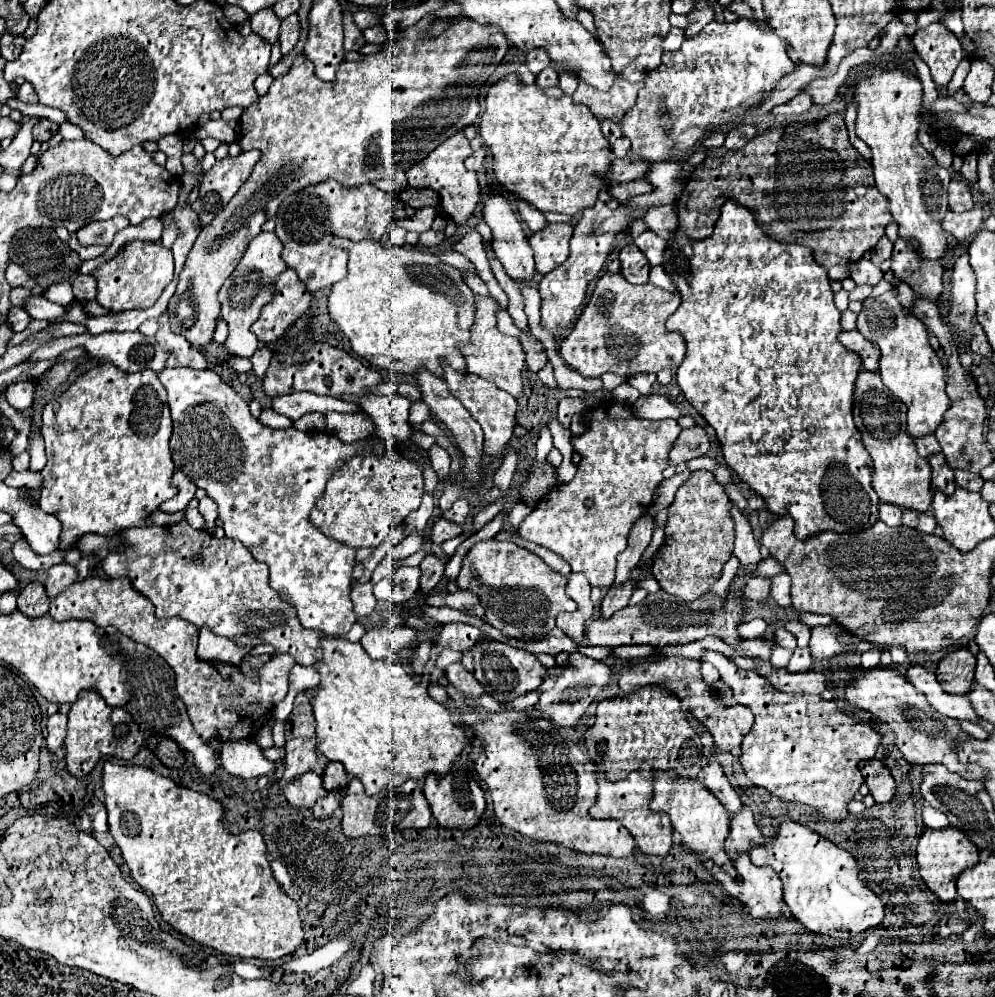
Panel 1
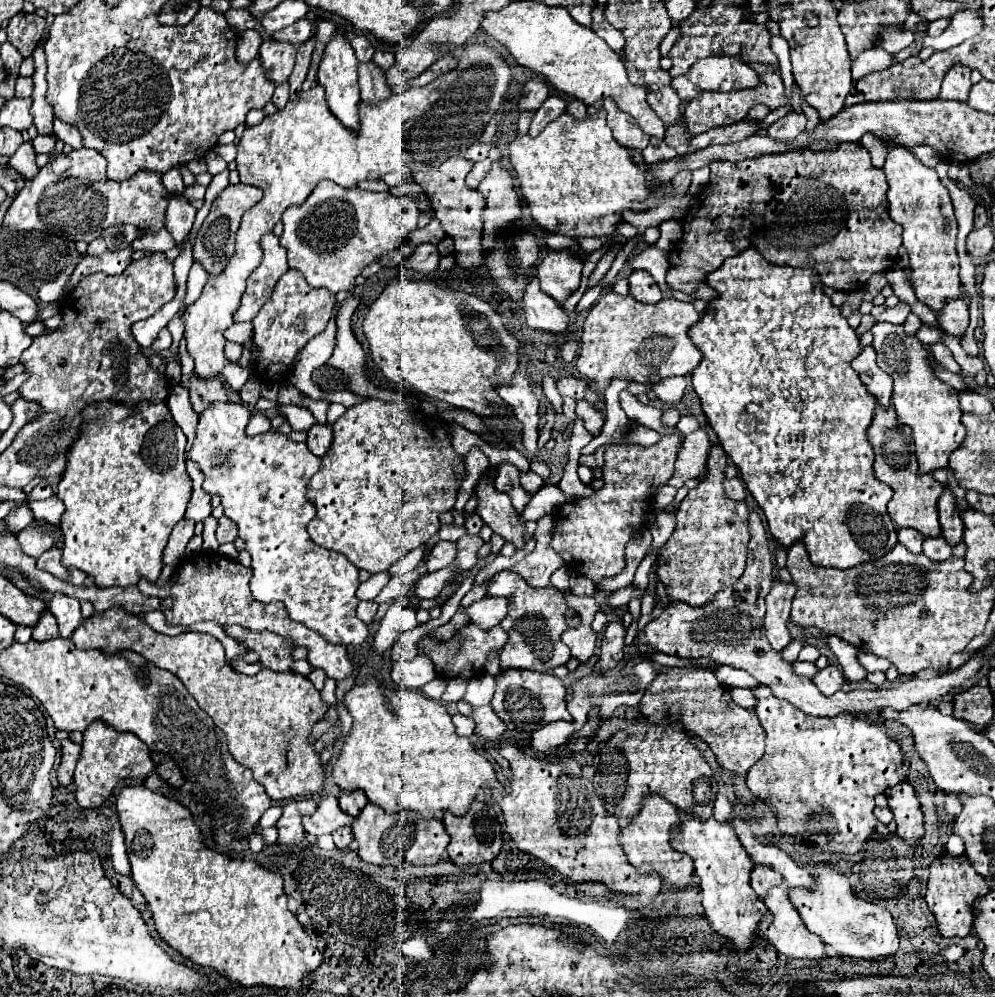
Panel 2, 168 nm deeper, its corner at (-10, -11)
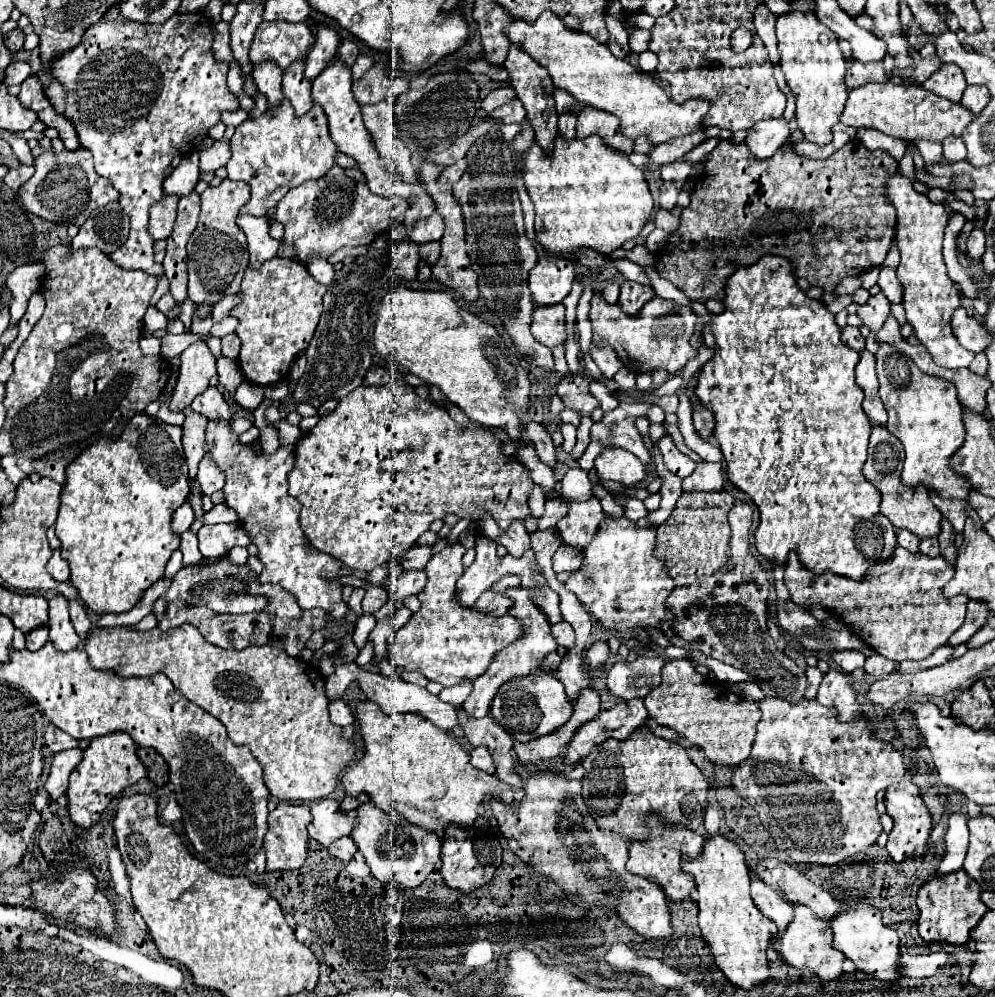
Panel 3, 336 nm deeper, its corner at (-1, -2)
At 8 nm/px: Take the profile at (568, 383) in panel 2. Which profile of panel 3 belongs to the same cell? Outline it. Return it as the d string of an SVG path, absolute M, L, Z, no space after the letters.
M573 373L561 377L561 381L557 383L557 393L563 397L569 409L585 415L591 415L591 411L599 405L597 399L589 393L589 379Z

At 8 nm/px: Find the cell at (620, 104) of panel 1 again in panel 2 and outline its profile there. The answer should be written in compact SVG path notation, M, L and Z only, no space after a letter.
M604 100L604 102L598 102L594 106L588 106L588 116L594 116L600 108L606 110L606 122L608 122L608 126L612 130L612 136L624 148L628 148L632 152L642 152L648 146L650 136L640 130L640 126L634 122L634 118L630 118L630 114L620 112L614 106L612 100Z

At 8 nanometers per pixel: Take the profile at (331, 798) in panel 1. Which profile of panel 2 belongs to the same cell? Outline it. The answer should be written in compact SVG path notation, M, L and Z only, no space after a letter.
M344 826L344 828L338 828L334 834L334 844L338 850L348 850L350 844L352 844L352 830L350 826Z

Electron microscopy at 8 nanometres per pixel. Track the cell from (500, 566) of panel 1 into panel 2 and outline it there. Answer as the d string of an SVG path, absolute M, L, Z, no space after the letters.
M504 570L494 574L488 580L488 596L504 596L508 598L508 616L500 622L508 632L508 644L500 652L500 670L522 668L536 672L550 672L550 668L562 666L570 660L570 650L560 640L560 634L580 624L580 616L574 620L566 620L566 600L560 590L554 586L548 588L530 588L518 574Z

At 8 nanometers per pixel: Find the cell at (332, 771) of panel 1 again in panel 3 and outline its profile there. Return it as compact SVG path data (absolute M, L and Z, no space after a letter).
M361 793L361 795L357 795L357 797L351 797L351 795L347 795L343 801L341 801L341 807L343 807L343 811L351 811L351 809L357 809L361 803L365 803L365 801L369 801L369 797L365 795L365 793Z

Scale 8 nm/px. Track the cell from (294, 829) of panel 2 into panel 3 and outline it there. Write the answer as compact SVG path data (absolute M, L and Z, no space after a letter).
M279 803L269 813L269 829L265 833L267 871L299 869L307 857L307 825L311 813L307 805Z

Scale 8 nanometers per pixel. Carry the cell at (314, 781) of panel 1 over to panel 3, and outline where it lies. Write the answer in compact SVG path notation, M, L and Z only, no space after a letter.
M319 799L311 805L313 821L307 831L309 837L323 847L333 843L341 835L349 835L355 825L355 811L343 811L335 799Z

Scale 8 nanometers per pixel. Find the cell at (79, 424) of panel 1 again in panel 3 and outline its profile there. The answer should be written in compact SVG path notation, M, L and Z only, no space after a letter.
M137 413L125 421L121 435L97 439L65 469L65 483L61 491L61 507L55 523L61 541L61 557L69 561L71 583L83 597L87 609L97 615L121 613L137 605L141 591L163 577L171 553L179 547L179 537L171 533L169 523L179 505L187 501L187 465L181 445L183 429Z

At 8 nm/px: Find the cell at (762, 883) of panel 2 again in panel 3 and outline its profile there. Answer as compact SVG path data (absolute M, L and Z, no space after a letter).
M751 877L751 897L755 905L761 909L761 913L775 921L778 935L789 925L789 919L793 919L793 909L781 895L777 887L767 885L761 877Z

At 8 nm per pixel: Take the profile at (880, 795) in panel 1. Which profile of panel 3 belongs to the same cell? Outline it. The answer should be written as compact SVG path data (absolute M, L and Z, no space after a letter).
M909 783L907 789L887 789L885 795L887 815L893 819L887 851L893 861L903 861L921 845L927 847L931 833L931 815L921 801L919 787Z

